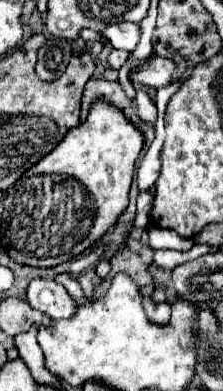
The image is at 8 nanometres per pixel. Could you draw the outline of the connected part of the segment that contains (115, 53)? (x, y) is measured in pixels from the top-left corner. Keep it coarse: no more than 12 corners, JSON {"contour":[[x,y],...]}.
{"contour":[[112,50],[108,62],[114,70],[126,64],[130,54],[124,50]]}

